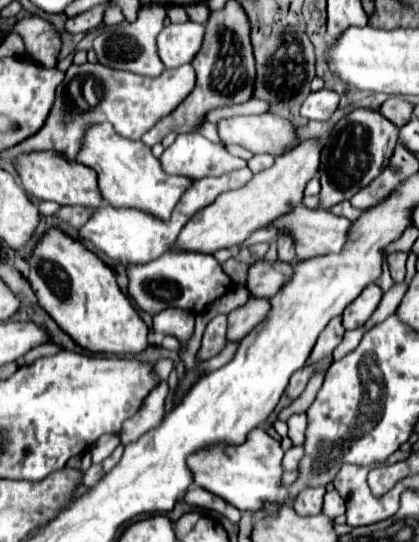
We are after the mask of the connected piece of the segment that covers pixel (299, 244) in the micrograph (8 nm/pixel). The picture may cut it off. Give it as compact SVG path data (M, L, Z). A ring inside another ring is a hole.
M304 205L294 207L290 213L286 213L284 217L278 217L270 225L276 227L278 233L292 235L298 259L310 259L310 257L318 257L326 253L340 253L346 245L346 233L350 229L350 221L346 217L336 217L334 213L326 209L308 209Z

